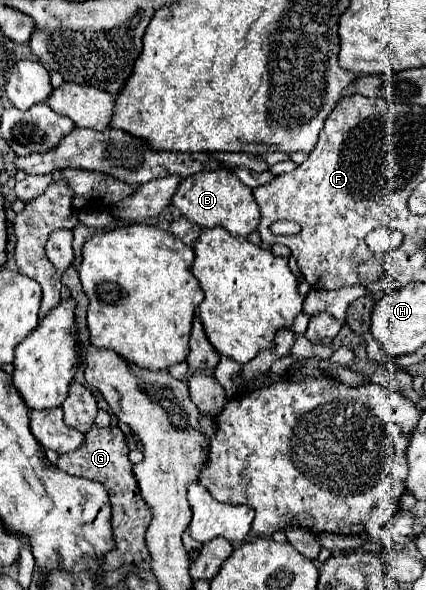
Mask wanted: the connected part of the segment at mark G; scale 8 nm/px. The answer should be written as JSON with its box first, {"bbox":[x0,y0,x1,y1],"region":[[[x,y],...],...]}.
{"bbox":[57,425,151,571],"region":[[[93,425],[85,433],[85,443],[77,451],[61,455],[57,459],[57,465],[61,471],[65,471],[69,475],[99,481],[109,491],[109,499],[113,503],[113,533],[117,539],[117,549],[113,549],[105,555],[103,569],[113,571],[123,563],[135,563],[135,561],[147,559],[149,551],[147,551],[147,543],[145,543],[145,529],[151,521],[151,511],[149,511],[147,503],[141,499],[139,487],[135,483],[135,475],[131,473],[129,447],[127,447],[125,433],[119,431],[117,427],[101,429],[101,427]]]}

